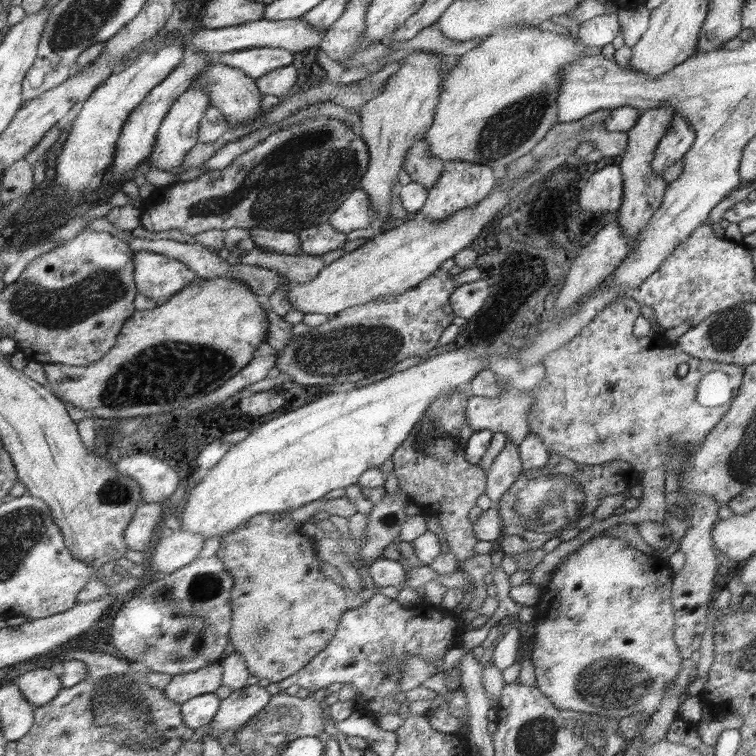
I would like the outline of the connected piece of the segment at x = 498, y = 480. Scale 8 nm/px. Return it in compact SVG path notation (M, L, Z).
M508 440L487 471L487 496L493 502L500 501L522 472L523 466L518 445Z

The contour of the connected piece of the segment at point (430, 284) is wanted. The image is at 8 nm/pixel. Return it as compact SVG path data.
M438 269L403 294L351 306L328 322L312 327L310 334L295 336L284 350L276 352L274 366L280 369L280 374L290 375L302 385L356 383L382 373L404 358L426 354L436 346L442 332L454 320L451 296L457 288L458 283L450 272Z

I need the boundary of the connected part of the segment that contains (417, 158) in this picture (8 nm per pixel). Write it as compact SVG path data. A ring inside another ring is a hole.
M424 138L411 147L411 151L406 155L406 161L404 170L411 176L411 180L424 185L428 190L440 180L444 171L442 160L429 156L429 146L424 142Z

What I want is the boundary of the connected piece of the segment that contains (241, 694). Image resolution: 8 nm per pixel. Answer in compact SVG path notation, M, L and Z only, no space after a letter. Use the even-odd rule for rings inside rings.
M246 685L235 690L227 698L221 700L218 712L214 716L208 736L217 739L228 729L244 728L248 721L266 708L271 695L266 687Z

